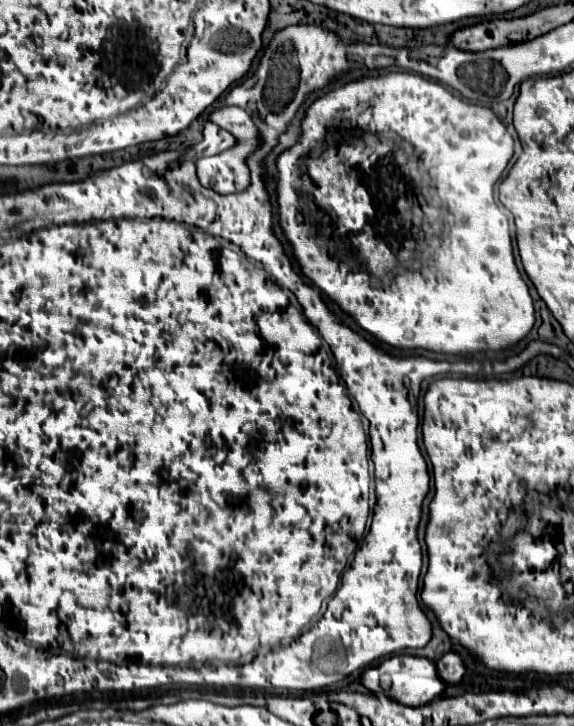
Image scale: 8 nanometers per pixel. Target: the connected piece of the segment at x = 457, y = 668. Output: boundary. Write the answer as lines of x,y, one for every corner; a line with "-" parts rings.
446,653
442,659
436,661
436,667
438,667
438,675
446,679
446,685
458,683
464,675
464,663
458,653

